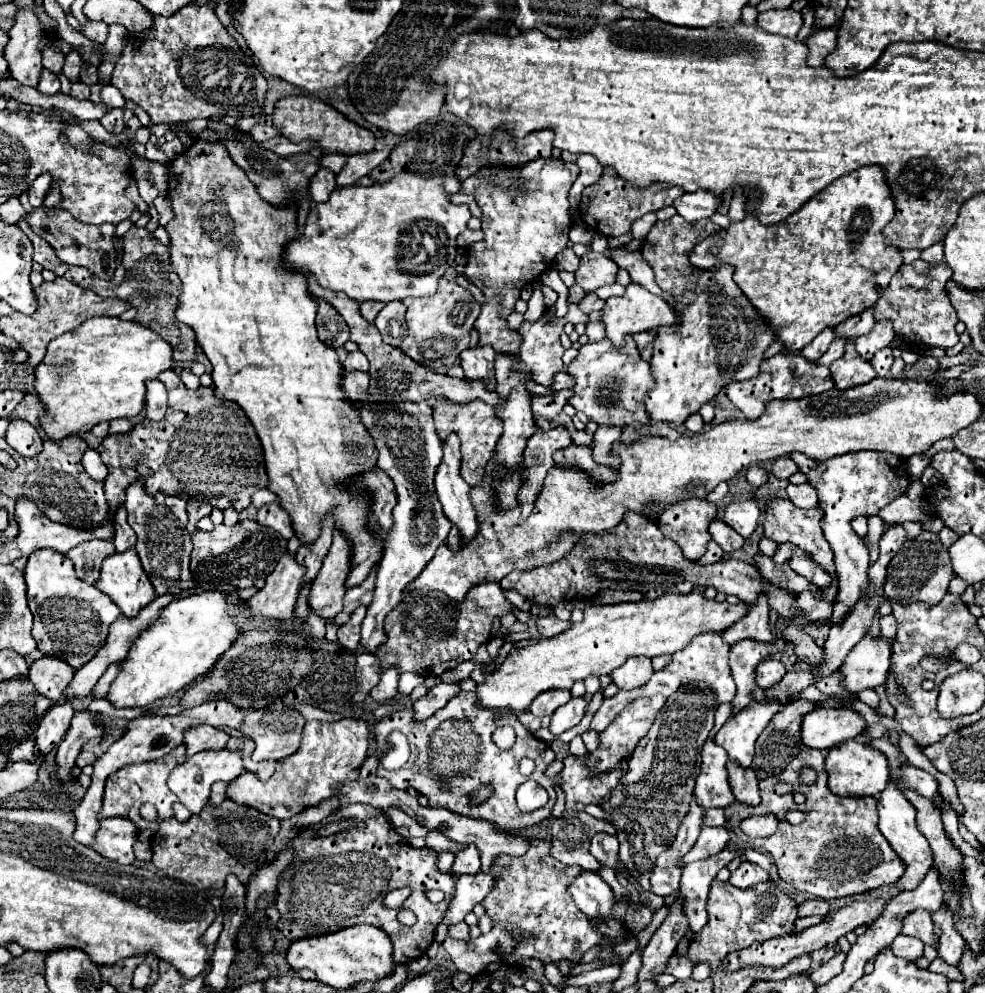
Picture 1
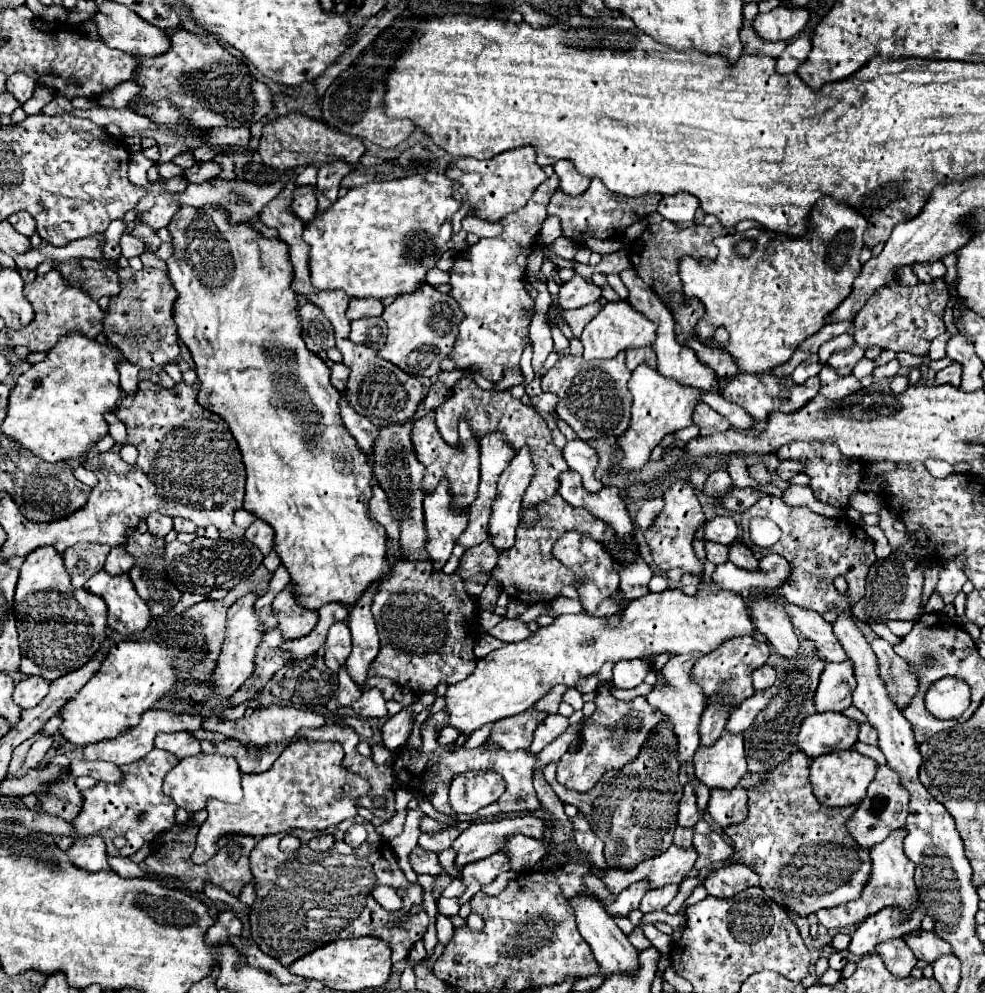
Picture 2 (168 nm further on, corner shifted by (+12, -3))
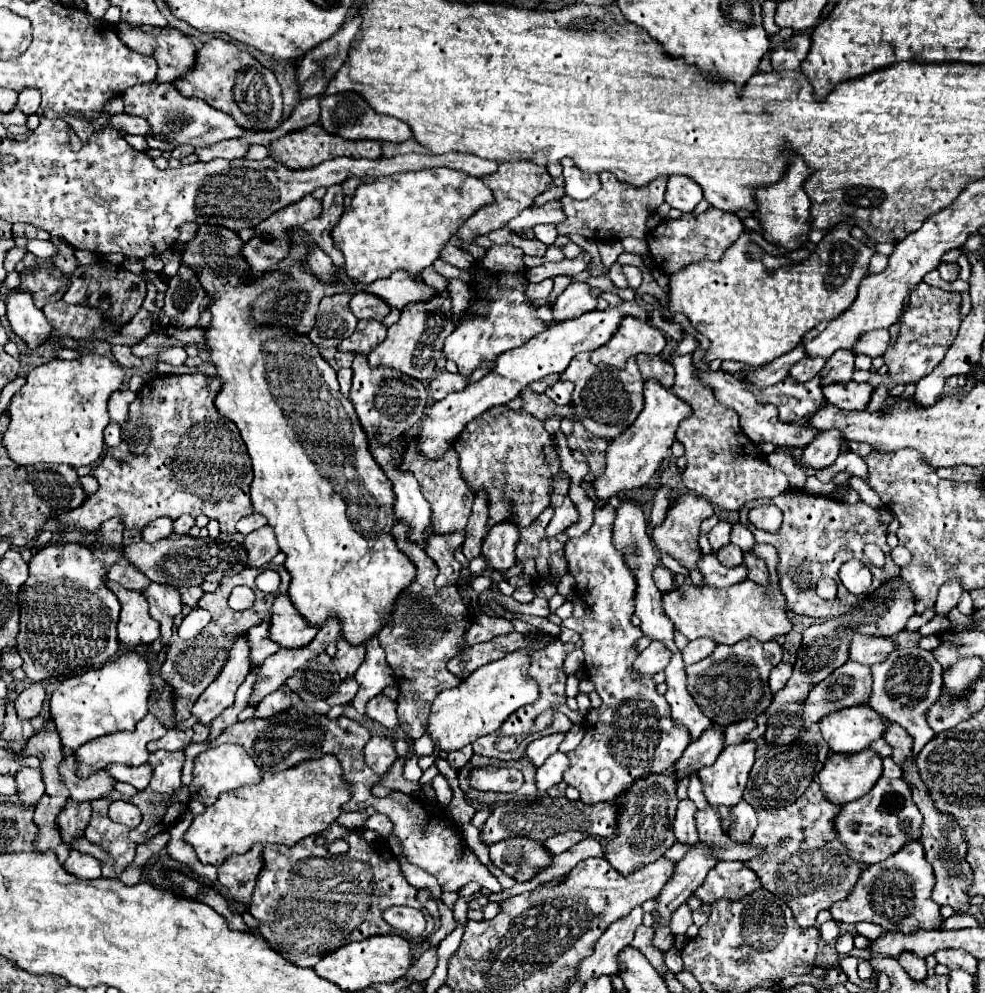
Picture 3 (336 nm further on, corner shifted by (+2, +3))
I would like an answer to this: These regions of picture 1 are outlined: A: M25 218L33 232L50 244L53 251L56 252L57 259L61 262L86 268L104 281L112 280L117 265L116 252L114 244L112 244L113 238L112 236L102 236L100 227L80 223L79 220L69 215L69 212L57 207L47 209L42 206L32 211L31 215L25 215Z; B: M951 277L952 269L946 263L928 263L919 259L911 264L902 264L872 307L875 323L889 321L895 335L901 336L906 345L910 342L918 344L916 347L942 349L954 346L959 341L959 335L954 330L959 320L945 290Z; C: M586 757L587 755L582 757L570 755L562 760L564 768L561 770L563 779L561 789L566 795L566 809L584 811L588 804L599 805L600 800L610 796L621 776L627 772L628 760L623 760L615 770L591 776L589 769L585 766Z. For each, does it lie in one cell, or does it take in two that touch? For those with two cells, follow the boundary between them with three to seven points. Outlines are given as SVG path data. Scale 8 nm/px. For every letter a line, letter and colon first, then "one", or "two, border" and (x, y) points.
A: one
B: one
C: one

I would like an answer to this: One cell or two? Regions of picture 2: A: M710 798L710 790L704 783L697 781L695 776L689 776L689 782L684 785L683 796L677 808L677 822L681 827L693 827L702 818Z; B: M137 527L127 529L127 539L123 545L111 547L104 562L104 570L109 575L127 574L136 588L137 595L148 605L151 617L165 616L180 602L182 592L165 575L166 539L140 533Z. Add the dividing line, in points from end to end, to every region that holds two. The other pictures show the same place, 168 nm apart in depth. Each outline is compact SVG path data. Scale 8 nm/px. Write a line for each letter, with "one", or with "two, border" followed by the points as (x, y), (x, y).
A: two, border (689, 782), (694, 788), (696, 804), (702, 811)
B: two, border (123, 545), (123, 548), (133, 559), (132, 566), (127, 574)

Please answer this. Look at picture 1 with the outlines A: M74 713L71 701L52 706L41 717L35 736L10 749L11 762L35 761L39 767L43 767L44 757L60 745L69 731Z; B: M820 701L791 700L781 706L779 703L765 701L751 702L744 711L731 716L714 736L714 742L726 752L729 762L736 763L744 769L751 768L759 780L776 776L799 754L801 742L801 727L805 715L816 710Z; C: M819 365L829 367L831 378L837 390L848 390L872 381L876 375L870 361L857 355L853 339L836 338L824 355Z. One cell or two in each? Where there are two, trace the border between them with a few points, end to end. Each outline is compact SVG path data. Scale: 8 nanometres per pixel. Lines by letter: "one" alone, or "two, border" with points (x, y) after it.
A: two, border (35, 736), (32, 743), (32, 751), (37, 757), (43, 757)
B: two, border (782, 706), (770, 718), (769, 722), (755, 739), (751, 767)
C: two, border (847, 339), (843, 353), (829, 367)

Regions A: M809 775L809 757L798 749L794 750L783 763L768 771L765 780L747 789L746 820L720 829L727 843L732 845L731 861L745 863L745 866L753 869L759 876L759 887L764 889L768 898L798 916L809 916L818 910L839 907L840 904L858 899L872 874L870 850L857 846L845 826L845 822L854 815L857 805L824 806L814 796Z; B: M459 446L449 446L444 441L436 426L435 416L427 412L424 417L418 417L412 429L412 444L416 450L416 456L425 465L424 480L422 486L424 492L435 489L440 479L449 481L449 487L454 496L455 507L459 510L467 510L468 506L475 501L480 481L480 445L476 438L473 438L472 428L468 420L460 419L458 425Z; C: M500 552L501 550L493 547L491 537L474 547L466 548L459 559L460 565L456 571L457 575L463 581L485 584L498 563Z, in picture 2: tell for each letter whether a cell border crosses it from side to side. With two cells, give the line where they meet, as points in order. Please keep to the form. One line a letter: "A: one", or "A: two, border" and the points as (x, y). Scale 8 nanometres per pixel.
A: one
B: one
C: one

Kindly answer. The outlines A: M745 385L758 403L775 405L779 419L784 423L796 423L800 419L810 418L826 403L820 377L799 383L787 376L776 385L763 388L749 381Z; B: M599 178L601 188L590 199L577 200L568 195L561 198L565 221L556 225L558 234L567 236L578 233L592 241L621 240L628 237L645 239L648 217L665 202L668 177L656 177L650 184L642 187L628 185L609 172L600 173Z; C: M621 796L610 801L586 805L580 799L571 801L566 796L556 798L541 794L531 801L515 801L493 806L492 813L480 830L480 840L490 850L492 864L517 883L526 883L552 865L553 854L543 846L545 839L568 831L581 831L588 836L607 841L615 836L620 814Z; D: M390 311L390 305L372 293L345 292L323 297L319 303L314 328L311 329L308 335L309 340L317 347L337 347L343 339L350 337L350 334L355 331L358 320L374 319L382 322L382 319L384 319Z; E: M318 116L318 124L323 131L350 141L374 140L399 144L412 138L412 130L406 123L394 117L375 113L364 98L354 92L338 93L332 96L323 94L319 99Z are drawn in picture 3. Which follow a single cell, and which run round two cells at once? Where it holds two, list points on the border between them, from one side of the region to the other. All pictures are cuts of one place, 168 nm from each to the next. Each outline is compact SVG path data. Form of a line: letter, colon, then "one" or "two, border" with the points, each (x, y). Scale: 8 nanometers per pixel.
A: one
B: one
C: two, border (542, 842), (526, 836), (511, 836), (497, 840), (488, 847)
D: two, border (352, 293), (348, 301), (349, 310), (358, 319)
E: one

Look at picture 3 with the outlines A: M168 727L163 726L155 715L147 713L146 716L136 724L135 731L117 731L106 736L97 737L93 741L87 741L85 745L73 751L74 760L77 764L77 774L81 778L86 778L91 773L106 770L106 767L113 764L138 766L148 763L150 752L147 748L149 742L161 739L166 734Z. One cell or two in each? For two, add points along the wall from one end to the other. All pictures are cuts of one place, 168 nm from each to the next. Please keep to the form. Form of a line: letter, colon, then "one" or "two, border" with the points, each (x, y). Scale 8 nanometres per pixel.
A: one

